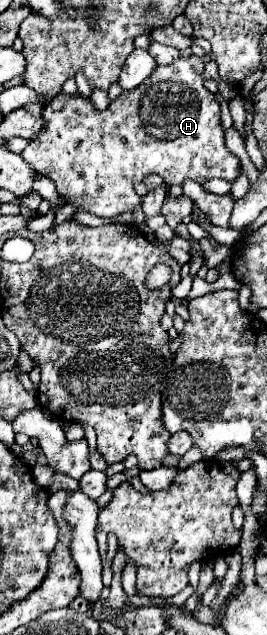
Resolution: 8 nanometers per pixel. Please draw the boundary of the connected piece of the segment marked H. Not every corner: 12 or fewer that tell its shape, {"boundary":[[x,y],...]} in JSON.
{"boundary":[[180,58],[106,110],[60,92],[22,152],[100,218],[160,174],[234,182],[204,62]]}

